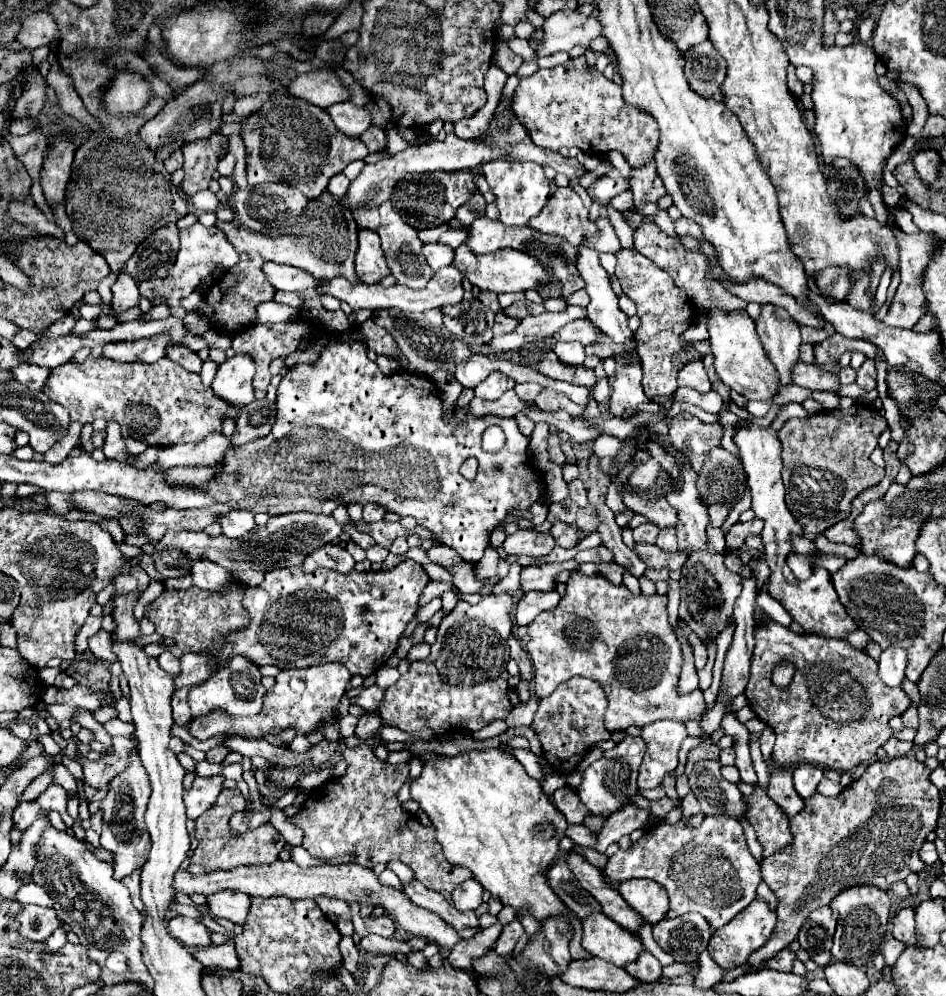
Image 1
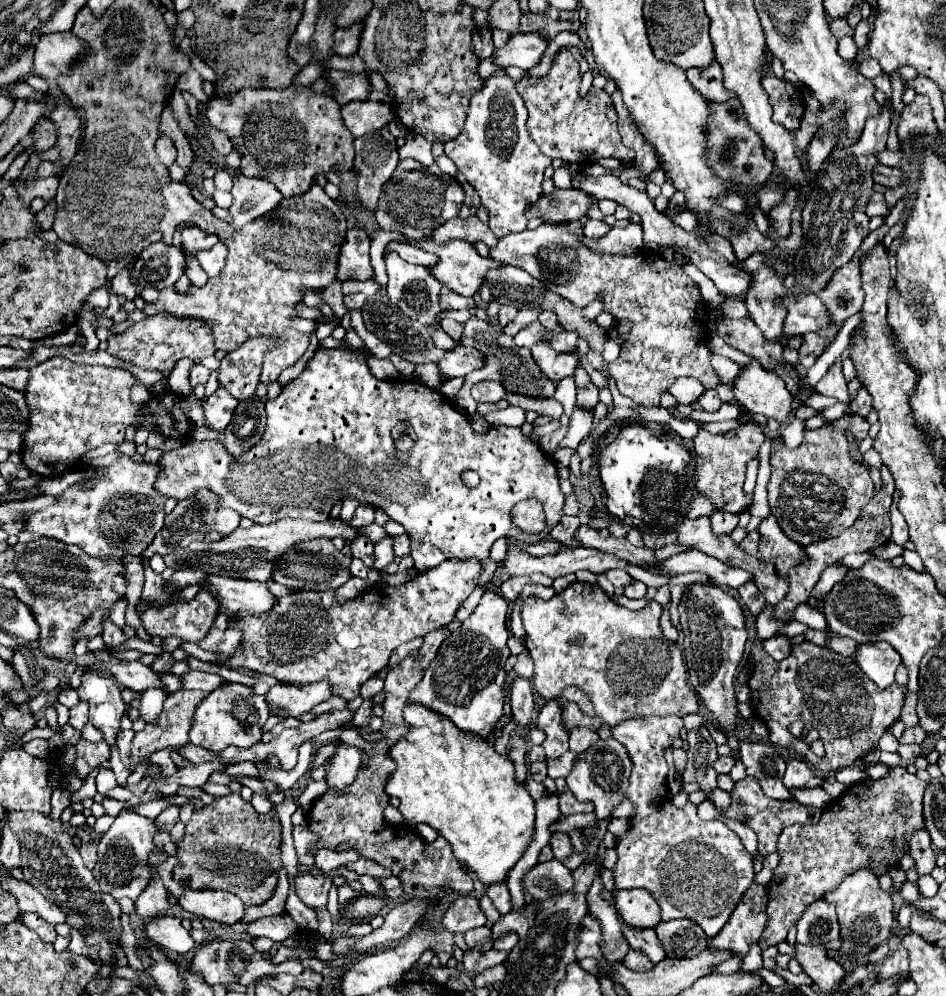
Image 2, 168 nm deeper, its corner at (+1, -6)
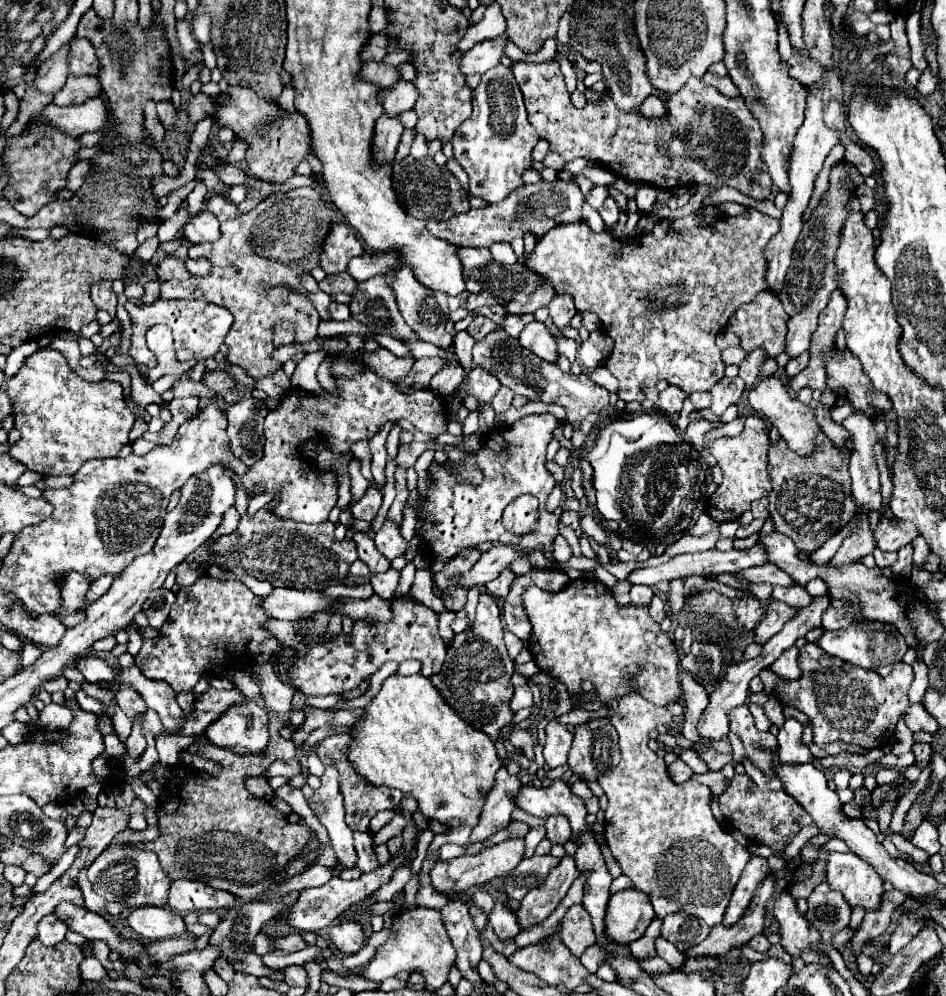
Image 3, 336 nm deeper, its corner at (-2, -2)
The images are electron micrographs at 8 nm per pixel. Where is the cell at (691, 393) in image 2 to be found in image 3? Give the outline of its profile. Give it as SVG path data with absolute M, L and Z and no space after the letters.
M671 384L667 390L659 392L659 400L655 402L655 406L661 408L663 412L667 412L667 414L673 414L673 412L681 410L685 398L687 398L687 394L681 392L681 388L677 388L677 386Z

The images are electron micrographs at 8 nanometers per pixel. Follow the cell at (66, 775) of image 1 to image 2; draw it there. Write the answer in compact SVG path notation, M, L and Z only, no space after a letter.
M110 759L104 760L100 765L94 769L94 772L84 780L84 784L82 784L82 788L78 790L78 792L74 792L74 796L72 796L72 802L80 802L80 800L84 800L84 798L94 798L94 794L96 794L96 776L103 768L111 768Z

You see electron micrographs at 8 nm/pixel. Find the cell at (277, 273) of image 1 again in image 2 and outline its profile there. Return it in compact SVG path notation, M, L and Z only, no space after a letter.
M336 280L336 282L332 282L328 288L322 288L322 290L320 290L322 300L334 310L334 316L336 316L336 318L342 318L342 316L346 314L346 306L344 306L344 302L342 302L342 290L340 290L340 286L342 286L342 282Z

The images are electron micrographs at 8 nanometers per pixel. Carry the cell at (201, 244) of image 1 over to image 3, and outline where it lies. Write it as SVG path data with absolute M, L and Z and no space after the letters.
M203 210L203 212L195 214L195 216L187 222L187 226L183 228L183 236L185 236L185 240L191 242L191 244L215 242L215 240L221 236L221 232L219 232L219 220L217 220L211 212Z

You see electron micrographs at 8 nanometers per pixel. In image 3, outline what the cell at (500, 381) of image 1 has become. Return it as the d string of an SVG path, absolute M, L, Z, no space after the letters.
M475 368L469 374L469 392L479 402L491 404L491 400L495 398L495 394L497 394L499 388L501 388L501 382L493 374L489 374L487 370L483 370L483 368Z

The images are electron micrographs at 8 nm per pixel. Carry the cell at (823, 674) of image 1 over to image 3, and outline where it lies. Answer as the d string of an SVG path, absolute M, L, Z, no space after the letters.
M807 642L799 650L799 668L801 668L799 680L783 680L777 676L777 684L773 690L779 694L783 706L789 704L789 706L797 708L799 712L807 714L809 722L813 724L813 744L817 744L819 748L825 748L831 742L849 742L849 744L857 744L865 750L871 750L871 748L881 748L885 742L889 742L893 738L899 718L909 708L907 692L913 682L913 668L911 666L899 662L897 668L893 668L893 672L883 678L877 672L853 666L849 662L843 662L841 658L835 658L835 656L827 656L827 652L823 648Z

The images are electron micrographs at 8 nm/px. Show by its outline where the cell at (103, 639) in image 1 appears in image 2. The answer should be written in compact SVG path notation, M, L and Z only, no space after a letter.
M108 650L94 652L94 658L108 668L108 672L116 678L120 688L130 688L134 692L144 692L148 688L164 688L162 680L154 672L150 672L148 666L144 666L138 660L136 662L116 660L110 656Z

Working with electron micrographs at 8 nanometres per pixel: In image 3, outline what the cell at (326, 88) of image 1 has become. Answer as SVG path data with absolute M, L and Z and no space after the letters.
M365 62L359 76L361 76L361 80L375 84L379 90L387 90L389 86L393 86L399 80L397 68L387 66L383 62Z

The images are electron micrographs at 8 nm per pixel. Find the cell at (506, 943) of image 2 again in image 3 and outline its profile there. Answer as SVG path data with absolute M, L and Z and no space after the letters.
M501 902L495 904L495 908L493 908L491 916L489 916L489 924L491 924L491 928L495 930L495 934L501 940L511 940L511 938L515 938L521 932L515 912L507 910Z

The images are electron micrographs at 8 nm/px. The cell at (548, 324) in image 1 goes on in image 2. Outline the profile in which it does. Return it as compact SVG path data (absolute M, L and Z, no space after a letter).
M456 346L454 350L446 352L446 356L438 362L438 370L446 380L466 376L468 372L478 370L480 366L482 366L482 354L468 346Z

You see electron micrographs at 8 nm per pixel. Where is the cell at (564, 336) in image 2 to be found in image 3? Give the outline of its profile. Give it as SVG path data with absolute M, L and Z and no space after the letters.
M557 294L557 296L549 302L547 308L549 308L549 316L551 316L551 320L553 320L553 324L555 324L557 328L569 328L573 316L577 314L571 296L559 296L559 294Z

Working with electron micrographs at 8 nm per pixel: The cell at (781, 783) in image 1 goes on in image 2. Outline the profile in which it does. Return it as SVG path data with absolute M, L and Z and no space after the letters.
M742 740L738 750L740 760L746 764L746 772L760 782L762 792L768 798L792 800L792 794L782 784L782 772L786 770L786 762L772 742Z

